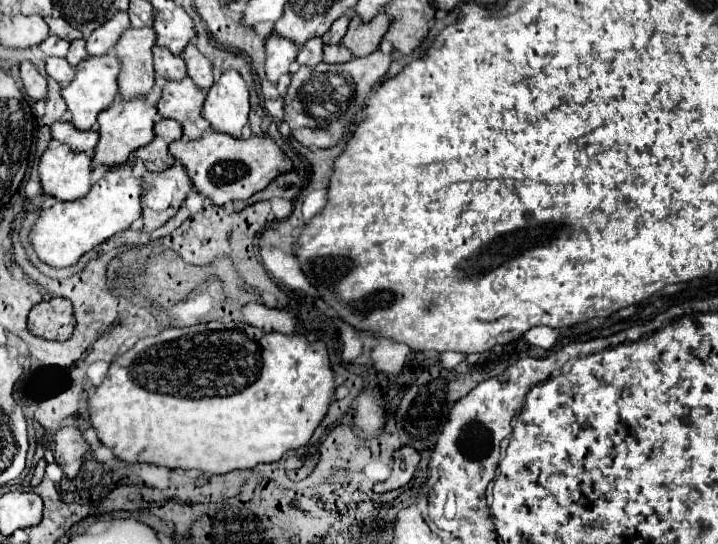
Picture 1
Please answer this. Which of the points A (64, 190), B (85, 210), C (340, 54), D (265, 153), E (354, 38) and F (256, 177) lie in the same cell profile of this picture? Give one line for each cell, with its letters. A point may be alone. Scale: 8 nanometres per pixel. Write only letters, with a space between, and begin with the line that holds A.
A
B
C
D F
E

